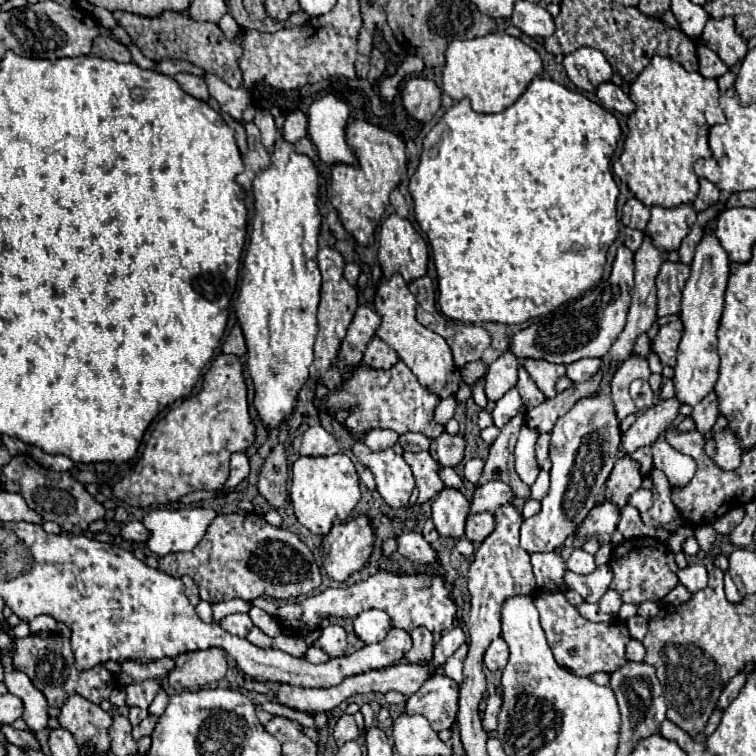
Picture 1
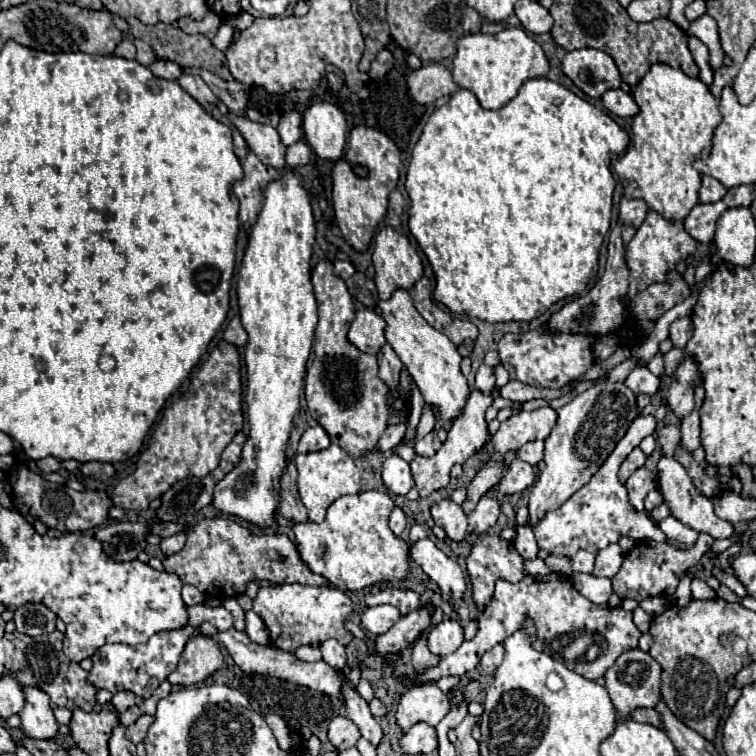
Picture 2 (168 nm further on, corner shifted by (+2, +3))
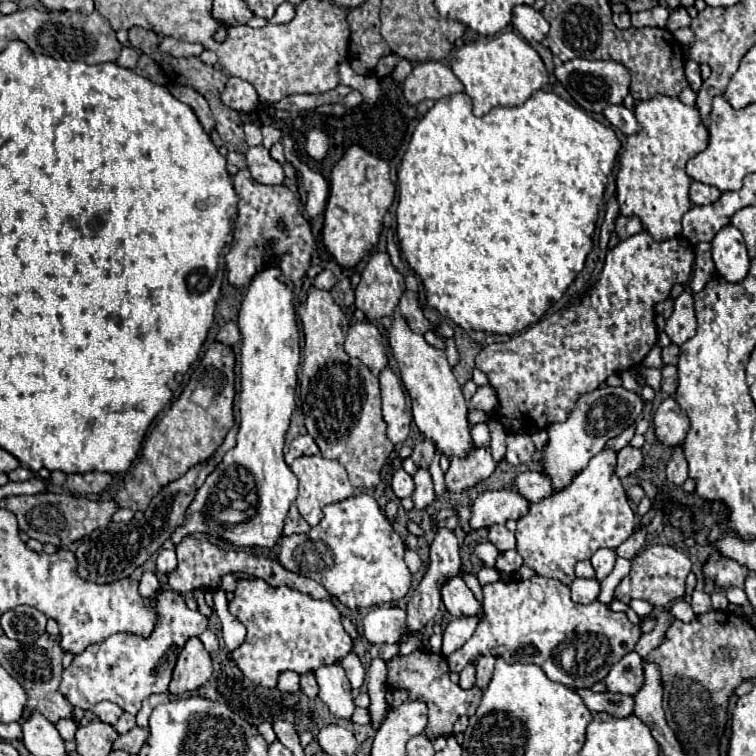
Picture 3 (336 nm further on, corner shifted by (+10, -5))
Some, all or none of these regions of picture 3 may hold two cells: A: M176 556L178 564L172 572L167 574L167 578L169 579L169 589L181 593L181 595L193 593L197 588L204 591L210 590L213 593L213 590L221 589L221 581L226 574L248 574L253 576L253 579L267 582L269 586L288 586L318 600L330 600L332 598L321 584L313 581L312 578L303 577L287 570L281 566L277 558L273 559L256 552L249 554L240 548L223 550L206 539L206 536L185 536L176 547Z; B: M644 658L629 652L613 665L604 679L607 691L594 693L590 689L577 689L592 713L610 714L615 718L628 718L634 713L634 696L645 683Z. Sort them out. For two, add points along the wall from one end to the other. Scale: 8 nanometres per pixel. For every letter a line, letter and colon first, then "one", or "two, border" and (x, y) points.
A: one
B: two, border (606, 692), (620, 692), (633, 697)

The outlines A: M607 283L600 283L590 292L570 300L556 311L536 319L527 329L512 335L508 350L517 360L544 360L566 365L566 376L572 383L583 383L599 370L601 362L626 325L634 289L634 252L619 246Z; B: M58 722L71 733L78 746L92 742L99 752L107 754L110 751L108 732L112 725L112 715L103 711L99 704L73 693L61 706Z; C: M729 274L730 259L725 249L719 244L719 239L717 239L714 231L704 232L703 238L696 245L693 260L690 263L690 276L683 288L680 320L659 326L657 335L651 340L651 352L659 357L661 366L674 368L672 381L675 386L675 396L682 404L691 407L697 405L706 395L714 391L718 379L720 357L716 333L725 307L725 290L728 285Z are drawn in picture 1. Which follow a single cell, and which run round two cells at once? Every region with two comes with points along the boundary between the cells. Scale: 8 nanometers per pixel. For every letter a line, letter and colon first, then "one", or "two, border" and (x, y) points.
A: two, border (602, 359), (588, 357), (565, 364)
B: one
C: two, border (681, 320), (682, 334), (677, 346), (674, 368)

